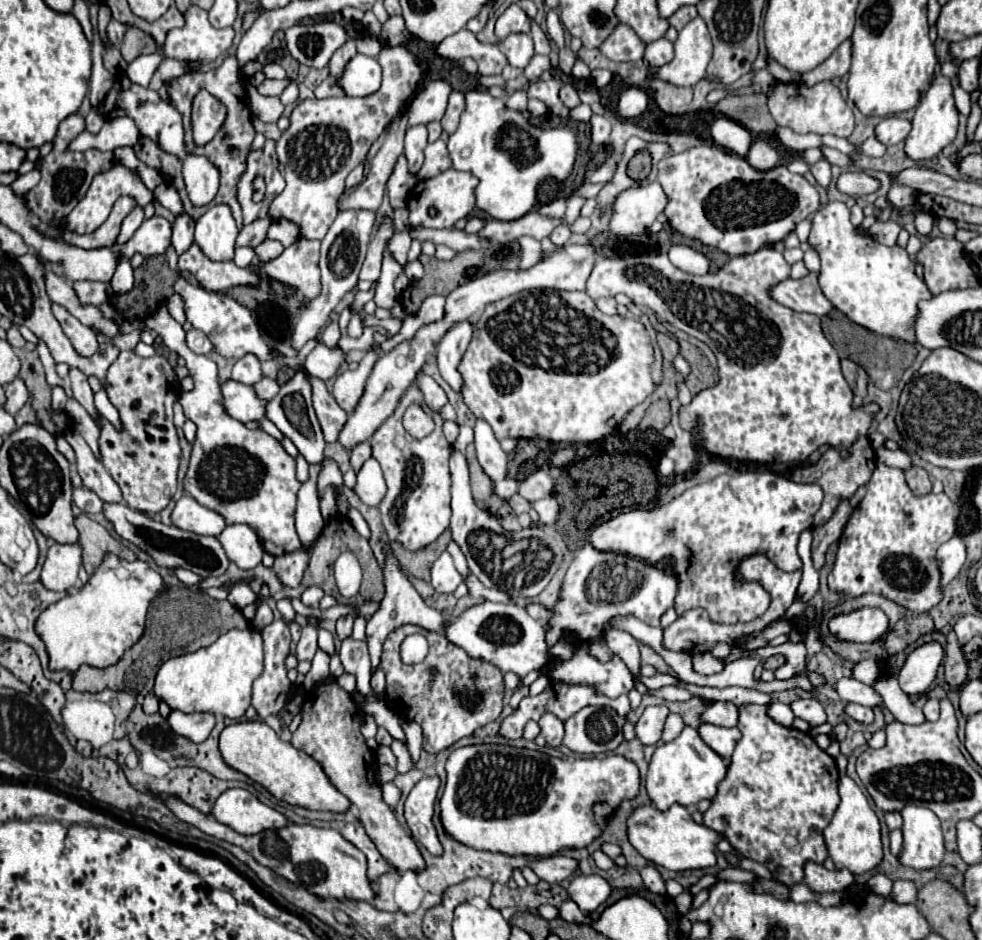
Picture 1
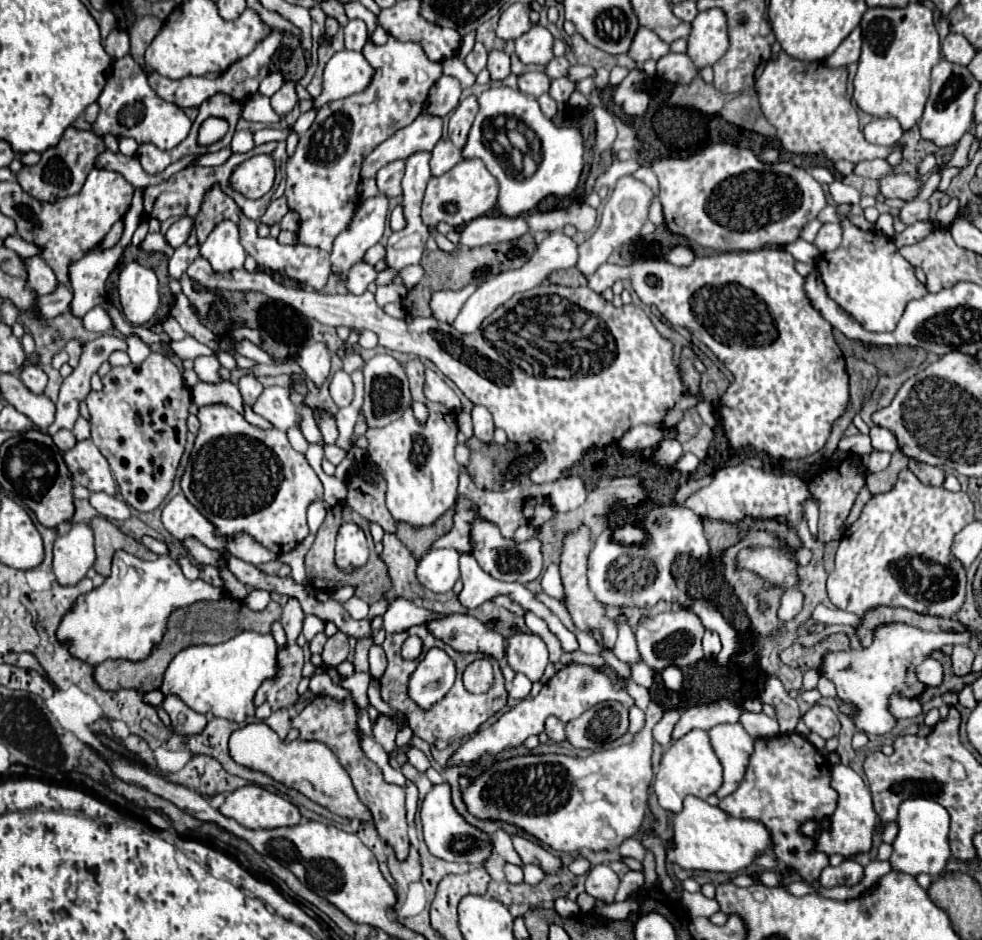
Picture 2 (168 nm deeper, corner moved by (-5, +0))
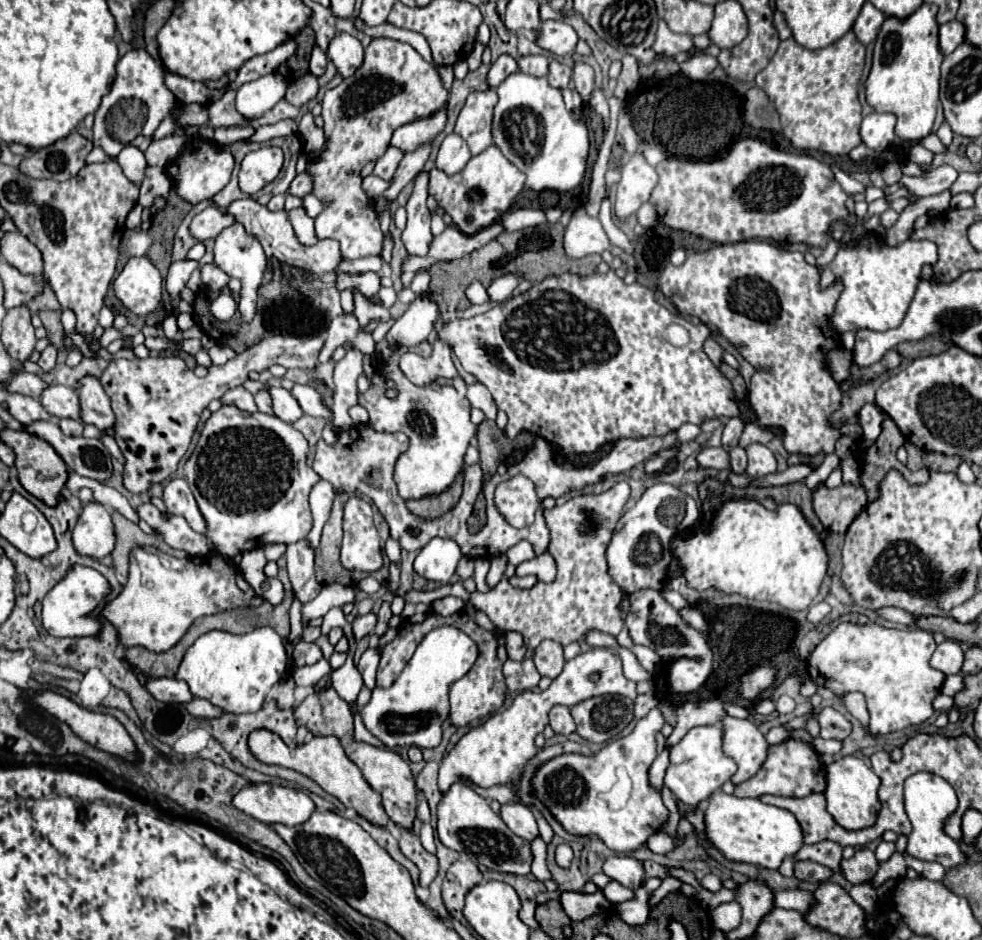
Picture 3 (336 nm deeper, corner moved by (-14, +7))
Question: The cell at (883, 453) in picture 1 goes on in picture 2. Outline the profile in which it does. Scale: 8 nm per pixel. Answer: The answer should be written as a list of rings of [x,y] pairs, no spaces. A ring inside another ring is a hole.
[[[856,434],[856,436],[848,436],[848,438],[842,438],[840,444],[838,444],[838,450],[846,452],[846,454],[870,454],[872,452],[872,446],[870,446],[870,440],[866,438],[866,434]]]

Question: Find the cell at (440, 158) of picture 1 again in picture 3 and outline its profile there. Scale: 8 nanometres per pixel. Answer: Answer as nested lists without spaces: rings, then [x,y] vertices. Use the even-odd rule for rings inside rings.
[[[451,133],[443,139],[443,143],[439,147],[437,169],[445,171],[445,173],[459,173],[469,159],[471,159],[471,153],[469,153],[467,143],[459,135]]]

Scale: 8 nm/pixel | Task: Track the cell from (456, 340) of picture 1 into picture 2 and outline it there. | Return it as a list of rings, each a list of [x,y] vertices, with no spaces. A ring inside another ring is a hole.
[[[560,230],[552,232],[552,234],[538,246],[536,254],[534,254],[522,268],[502,272],[502,274],[494,276],[492,280],[480,284],[480,286],[476,288],[476,292],[474,292],[474,294],[466,300],[466,304],[462,306],[462,310],[460,310],[460,314],[458,314],[456,322],[454,322],[454,328],[460,330],[462,334],[470,334],[470,332],[478,330],[478,326],[482,324],[482,320],[484,320],[486,316],[490,316],[498,306],[502,306],[504,302],[508,302],[514,294],[532,290],[534,286],[542,284],[542,282],[550,276],[550,272],[562,270],[562,268],[572,268],[572,266],[576,266],[576,262],[578,262],[578,244],[576,244],[570,236],[566,236],[564,232],[560,232]]]

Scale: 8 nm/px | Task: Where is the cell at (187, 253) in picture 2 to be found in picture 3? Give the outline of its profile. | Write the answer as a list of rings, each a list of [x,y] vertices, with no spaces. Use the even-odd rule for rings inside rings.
[[[179,259],[179,261],[171,263],[169,273],[167,273],[167,279],[165,279],[165,287],[171,293],[175,307],[177,307],[177,301],[179,301],[179,291],[185,287],[189,275],[197,267],[199,267],[199,261],[193,261],[193,259]]]

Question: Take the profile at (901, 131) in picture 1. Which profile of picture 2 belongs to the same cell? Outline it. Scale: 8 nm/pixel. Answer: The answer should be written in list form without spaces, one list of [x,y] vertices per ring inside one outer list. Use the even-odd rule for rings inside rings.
[[[894,118],[872,120],[870,124],[864,126],[864,138],[872,144],[882,144],[882,146],[896,144],[902,138],[902,134],[904,134],[904,130],[900,128],[898,120],[894,120]]]

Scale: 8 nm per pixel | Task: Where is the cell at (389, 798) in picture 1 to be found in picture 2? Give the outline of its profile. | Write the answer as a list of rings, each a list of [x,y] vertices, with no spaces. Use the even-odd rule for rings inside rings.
[[[406,782],[406,808],[408,808],[408,822],[414,826],[414,816],[416,816],[416,806],[418,806],[418,788],[412,782]]]

